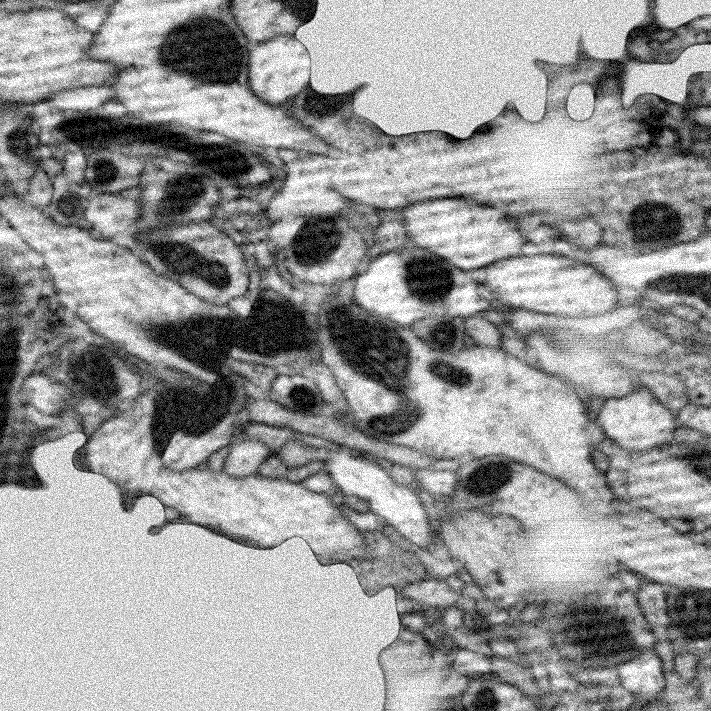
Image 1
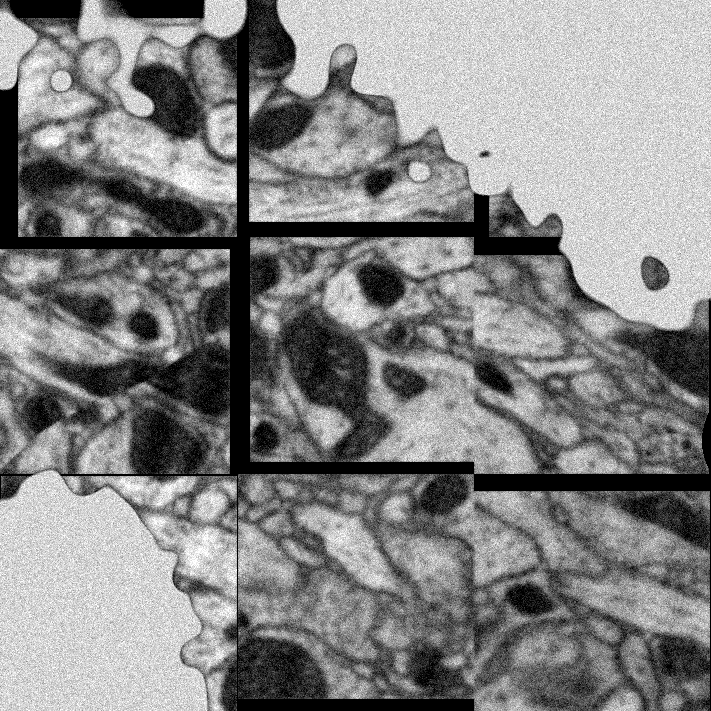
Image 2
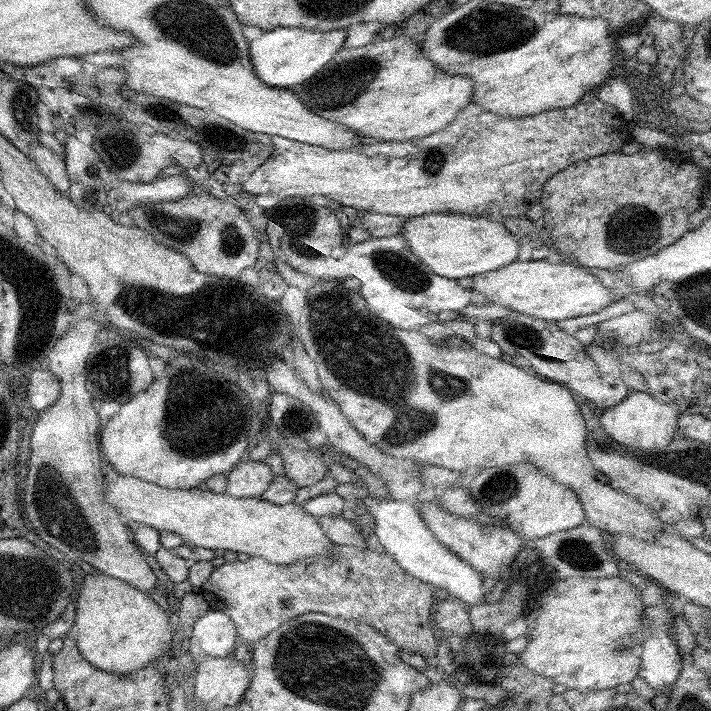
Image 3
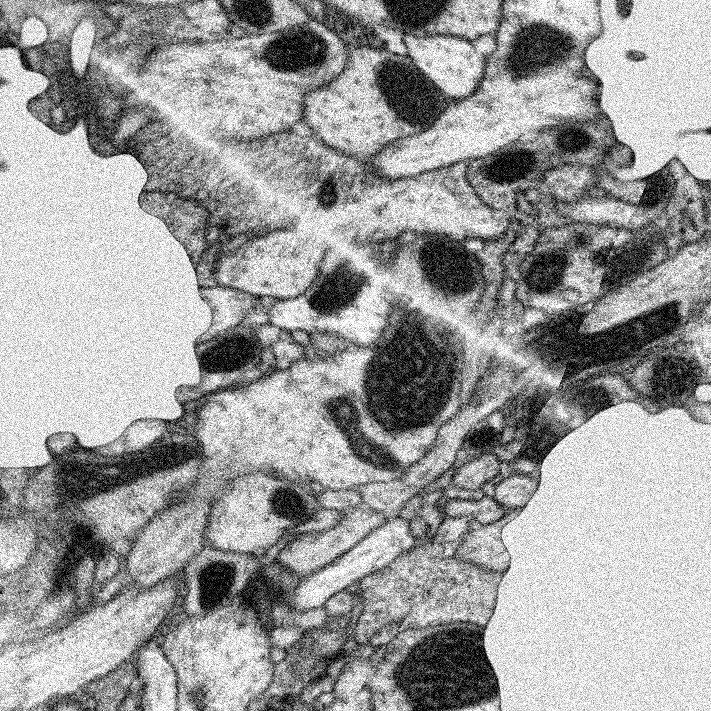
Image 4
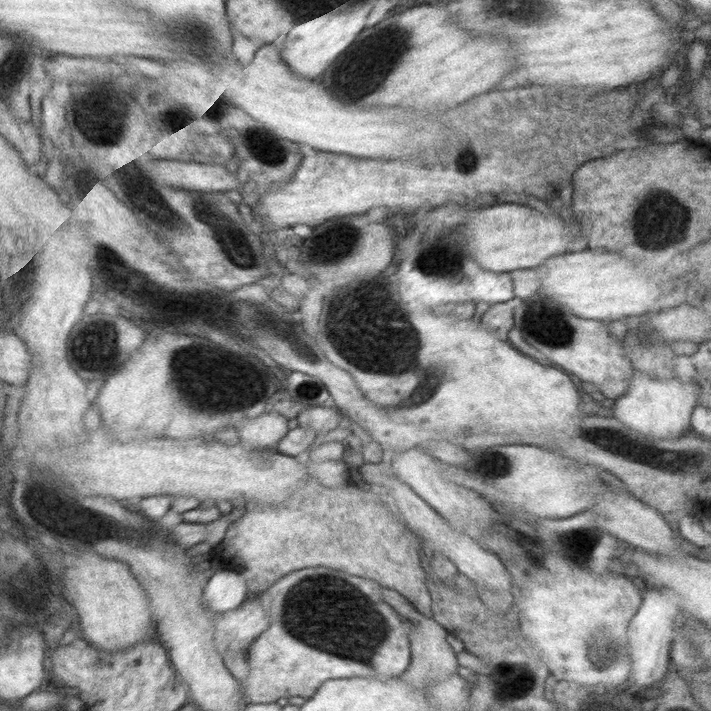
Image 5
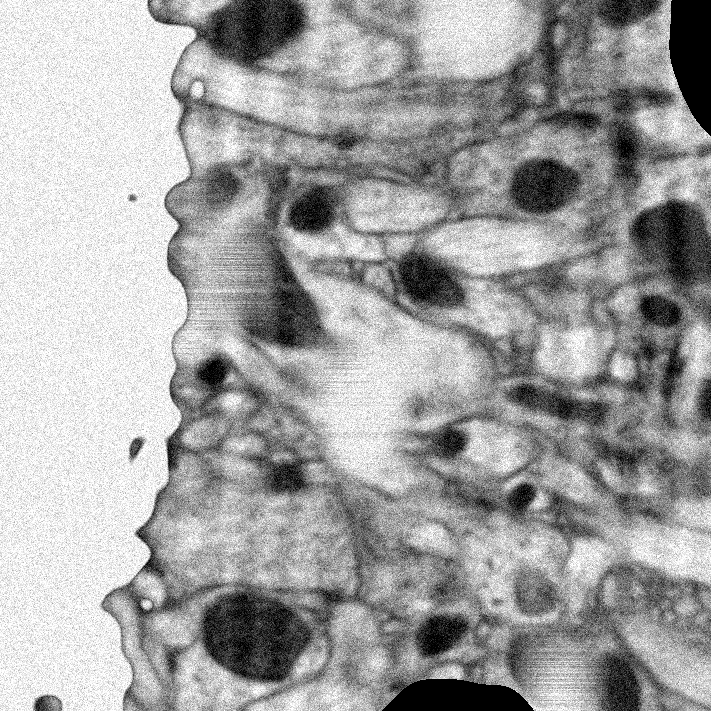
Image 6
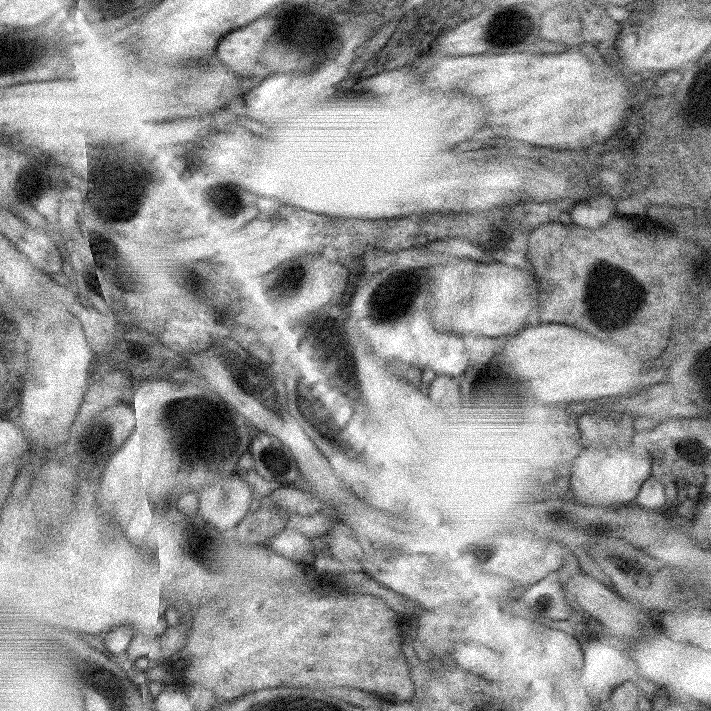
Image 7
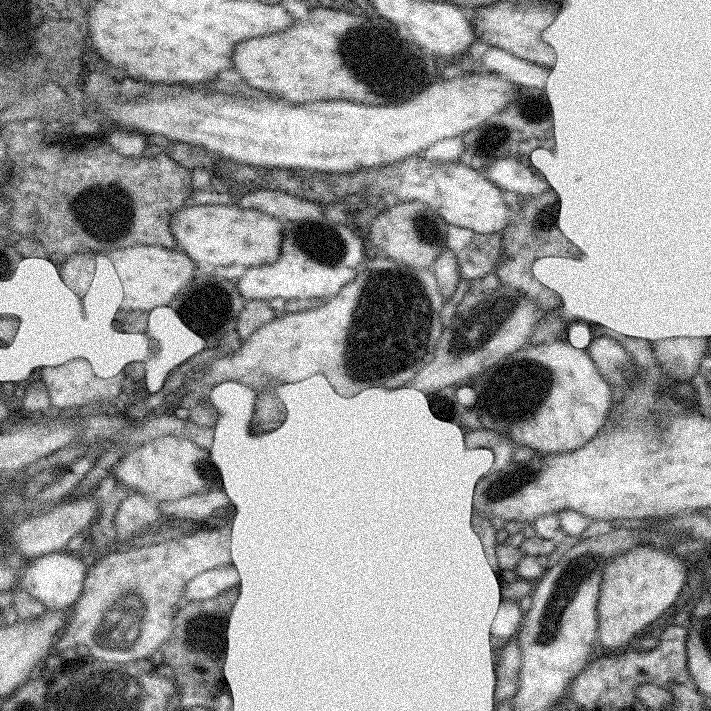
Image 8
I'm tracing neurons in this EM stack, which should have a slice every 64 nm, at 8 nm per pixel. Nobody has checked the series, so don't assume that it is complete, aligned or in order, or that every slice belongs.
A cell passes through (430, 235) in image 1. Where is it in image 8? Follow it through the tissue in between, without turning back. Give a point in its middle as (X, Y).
(225, 235)

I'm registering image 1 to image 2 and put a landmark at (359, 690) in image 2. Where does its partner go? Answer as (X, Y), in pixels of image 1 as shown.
(405, 643)

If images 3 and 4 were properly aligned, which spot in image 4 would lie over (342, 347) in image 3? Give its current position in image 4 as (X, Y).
(426, 382)

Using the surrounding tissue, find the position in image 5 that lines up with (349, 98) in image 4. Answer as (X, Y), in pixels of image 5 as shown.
(440, 56)

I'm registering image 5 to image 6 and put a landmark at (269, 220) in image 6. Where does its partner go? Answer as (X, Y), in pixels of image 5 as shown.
(393, 266)

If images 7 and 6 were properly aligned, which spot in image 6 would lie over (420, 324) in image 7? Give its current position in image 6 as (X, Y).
(341, 227)

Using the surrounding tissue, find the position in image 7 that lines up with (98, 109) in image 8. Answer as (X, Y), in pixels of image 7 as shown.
(621, 186)

